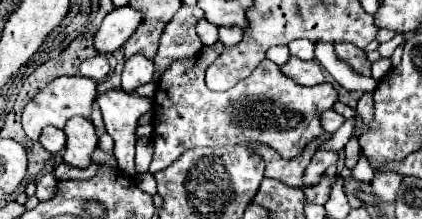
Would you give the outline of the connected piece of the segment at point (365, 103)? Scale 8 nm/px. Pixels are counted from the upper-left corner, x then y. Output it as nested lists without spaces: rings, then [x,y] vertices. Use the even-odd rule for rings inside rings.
[[[365,93],[365,95],[359,99],[357,113],[363,117],[363,129],[357,133],[357,135],[361,135],[361,133],[367,131],[367,125],[369,125],[369,121],[371,121],[371,117],[373,117],[373,95],[371,95],[371,93]]]

